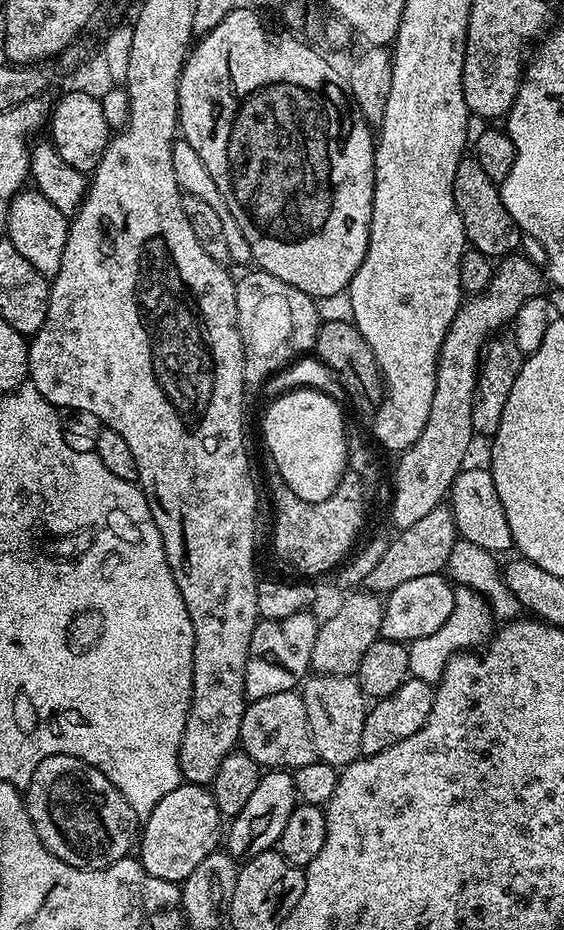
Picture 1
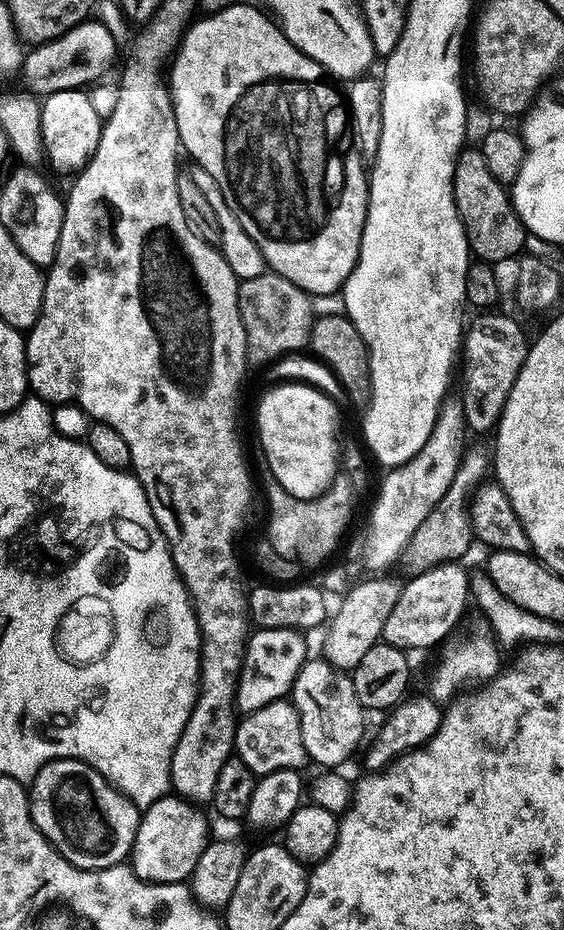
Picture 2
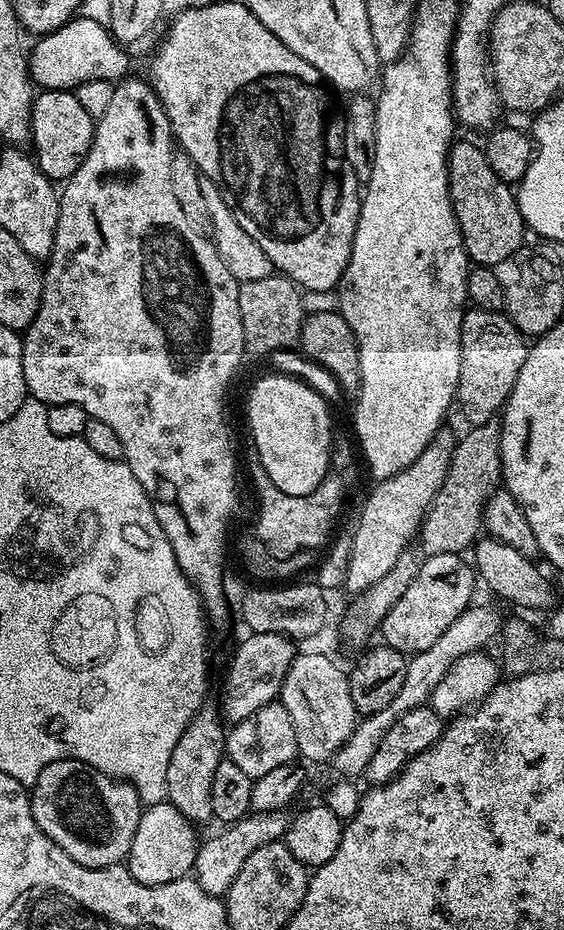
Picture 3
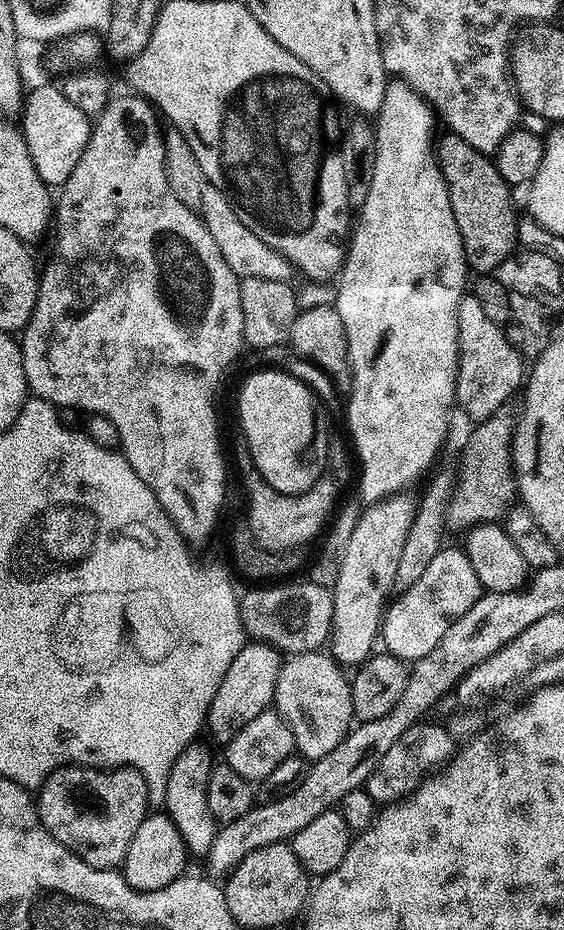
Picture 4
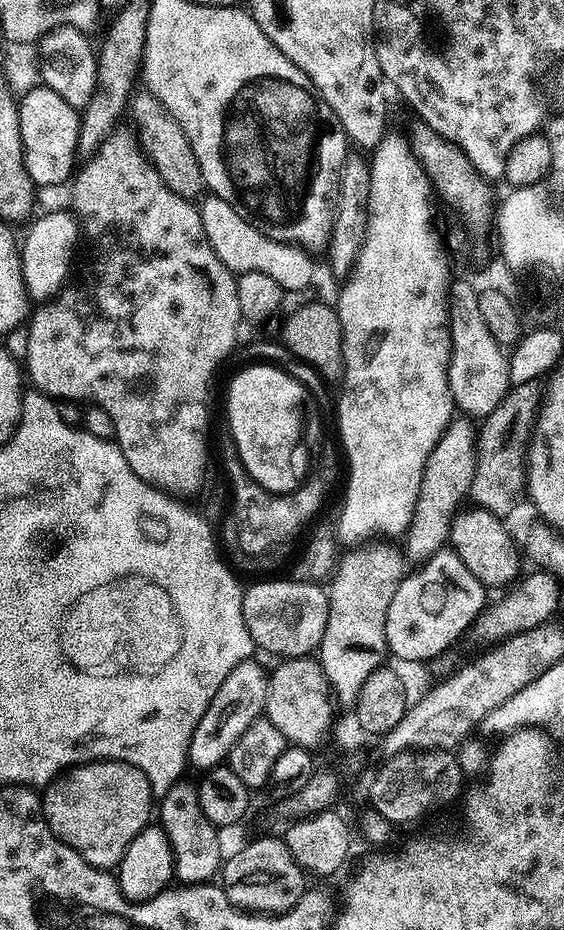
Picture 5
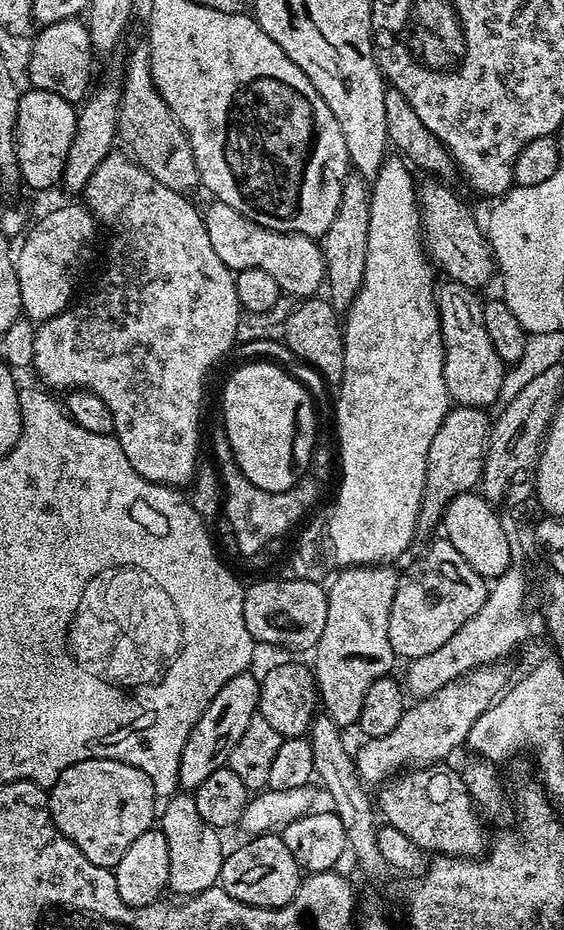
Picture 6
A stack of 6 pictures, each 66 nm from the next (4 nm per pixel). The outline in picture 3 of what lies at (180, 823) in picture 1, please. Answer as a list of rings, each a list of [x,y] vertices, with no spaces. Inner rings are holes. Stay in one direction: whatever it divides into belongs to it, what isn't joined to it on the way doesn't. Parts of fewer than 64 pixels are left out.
[[[170,803],[147,805],[140,813],[138,830],[134,830],[132,845],[126,857],[126,867],[138,882],[158,886],[185,879],[195,866],[198,839],[197,825]]]

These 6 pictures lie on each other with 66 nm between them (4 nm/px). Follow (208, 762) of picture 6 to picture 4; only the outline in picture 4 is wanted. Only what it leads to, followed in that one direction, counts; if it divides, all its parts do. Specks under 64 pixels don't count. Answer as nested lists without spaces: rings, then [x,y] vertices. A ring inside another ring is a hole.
[[[259,642],[245,643],[243,650],[230,662],[230,670],[226,670],[226,678],[222,678],[222,686],[218,686],[218,694],[214,694],[214,702],[210,702],[206,732],[209,732],[220,746],[226,746],[250,722],[258,718],[258,714],[269,711],[276,699],[276,683],[282,663],[281,653],[268,644]]]

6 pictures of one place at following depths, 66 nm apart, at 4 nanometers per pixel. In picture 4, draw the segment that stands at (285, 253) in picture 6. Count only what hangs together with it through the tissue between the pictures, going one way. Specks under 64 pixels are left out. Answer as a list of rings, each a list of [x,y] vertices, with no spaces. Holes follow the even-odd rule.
[[[208,183],[202,190],[198,215],[204,221],[206,230],[210,230],[210,238],[214,238],[218,250],[222,250],[222,258],[226,258],[226,266],[230,266],[230,270],[234,270],[234,274],[241,280],[270,278],[270,282],[282,282],[293,279],[292,263],[282,254],[278,254],[278,250],[266,246],[266,242],[262,242],[262,238],[258,238],[258,234],[254,234],[250,226],[244,225],[242,218],[234,214],[234,206],[230,206],[226,194],[222,194],[222,190],[218,190],[213,184]]]

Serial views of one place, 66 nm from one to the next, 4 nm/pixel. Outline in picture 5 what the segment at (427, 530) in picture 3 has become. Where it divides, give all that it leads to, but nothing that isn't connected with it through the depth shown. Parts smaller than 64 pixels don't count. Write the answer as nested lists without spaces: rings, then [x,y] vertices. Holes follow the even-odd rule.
[[[537,381],[513,384],[496,409],[483,417],[476,434],[476,465],[470,493],[473,505],[501,518],[508,518],[519,506],[520,496],[522,500],[526,492],[528,445],[541,403],[542,388]]]

